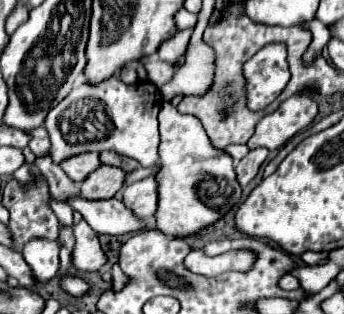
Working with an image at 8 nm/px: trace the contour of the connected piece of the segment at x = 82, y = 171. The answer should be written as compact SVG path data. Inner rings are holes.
M83 153L83 155L71 157L71 159L63 161L61 167L63 167L63 171L65 171L75 183L83 183L95 169L101 167L99 153Z

